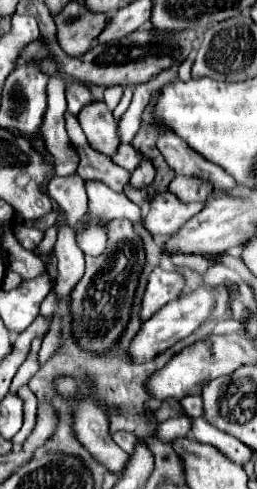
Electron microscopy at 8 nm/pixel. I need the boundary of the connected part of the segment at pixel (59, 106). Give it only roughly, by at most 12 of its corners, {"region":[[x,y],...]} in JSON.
{"region":[[53,75],[47,85],[49,107],[43,121],[47,151],[55,173],[77,171],[65,131],[65,81]]}

